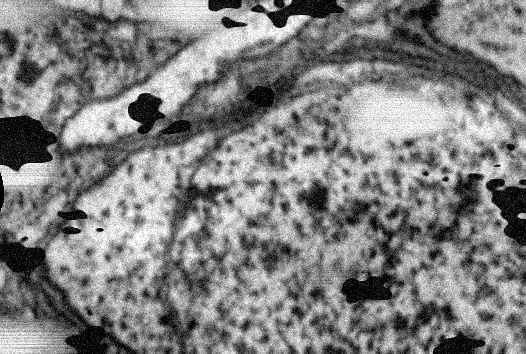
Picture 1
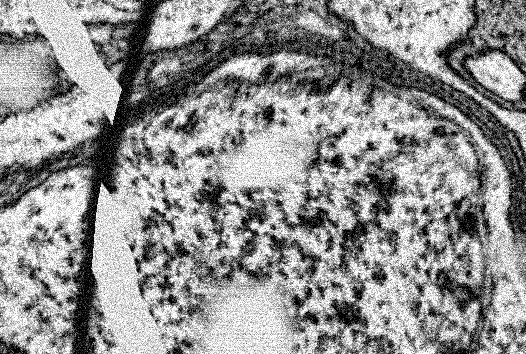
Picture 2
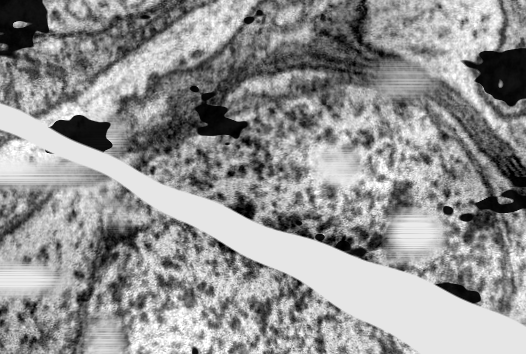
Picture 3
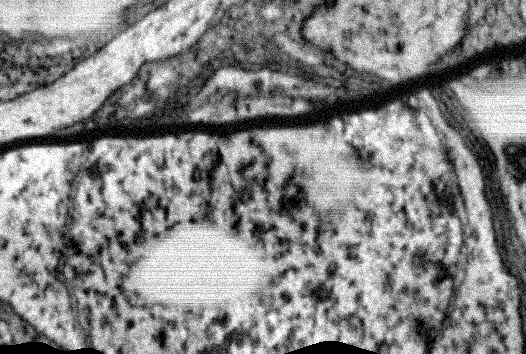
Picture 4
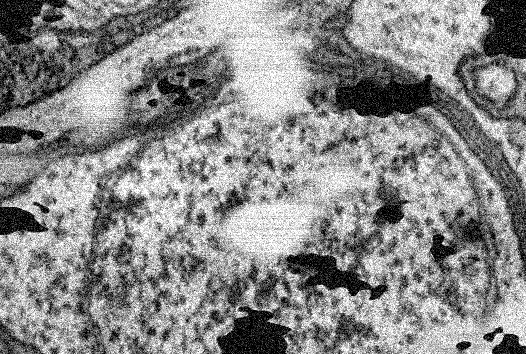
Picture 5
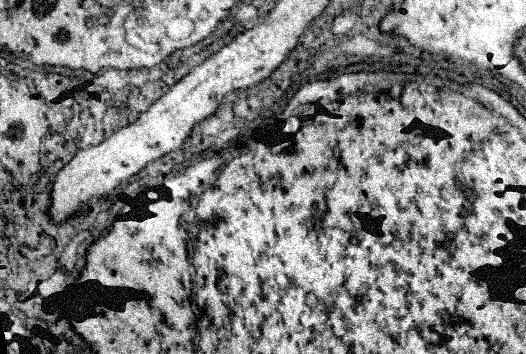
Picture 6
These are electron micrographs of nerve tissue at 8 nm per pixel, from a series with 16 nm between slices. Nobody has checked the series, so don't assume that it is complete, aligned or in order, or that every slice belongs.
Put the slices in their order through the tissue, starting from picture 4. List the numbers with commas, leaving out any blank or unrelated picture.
4, 2, 6, 5, 1, 3

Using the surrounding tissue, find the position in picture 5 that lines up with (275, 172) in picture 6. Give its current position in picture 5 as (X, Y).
(197, 159)

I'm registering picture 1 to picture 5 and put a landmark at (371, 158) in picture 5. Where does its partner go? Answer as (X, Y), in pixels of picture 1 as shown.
(450, 154)

